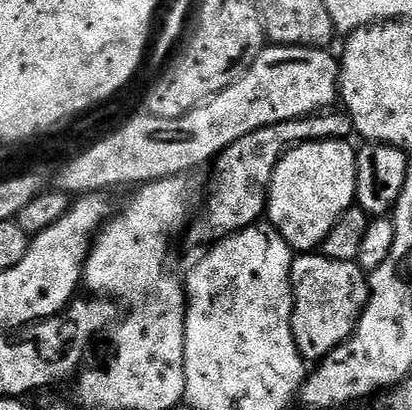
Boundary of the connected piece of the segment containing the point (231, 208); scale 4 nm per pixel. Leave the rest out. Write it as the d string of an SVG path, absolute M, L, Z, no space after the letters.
M319 112L304 118L293 118L277 122L271 126L260 128L224 148L214 159L210 174L210 191L206 194L206 218L202 218L190 234L198 242L213 244L237 230L243 230L255 225L258 218L267 213L270 201L270 185L272 176L278 167L278 161L289 152L293 146L301 146L303 142L311 141L315 136L326 140L346 140L354 134L354 125L349 114L345 112Z

